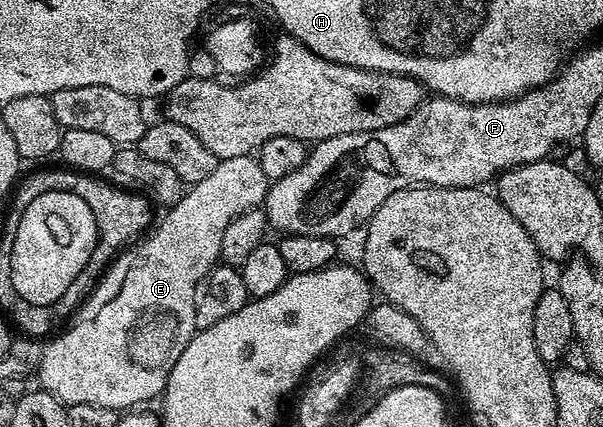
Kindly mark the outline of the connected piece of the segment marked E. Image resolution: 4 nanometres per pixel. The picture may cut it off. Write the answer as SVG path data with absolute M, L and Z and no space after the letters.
M254 155L219 160L209 178L201 178L201 182L190 185L181 202L162 213L160 224L158 221L142 239L116 255L91 295L75 313L74 323L64 327L50 341L52 344L39 360L42 391L53 394L65 406L88 404L116 410L131 410L146 405L143 403L154 396L155 399L162 397L169 374L173 366L177 366L177 358L181 358L181 350L189 346L197 331L197 285L206 280L208 272L220 263L221 234L225 234L225 226L250 208L260 207L266 201L268 187L269 178Z

